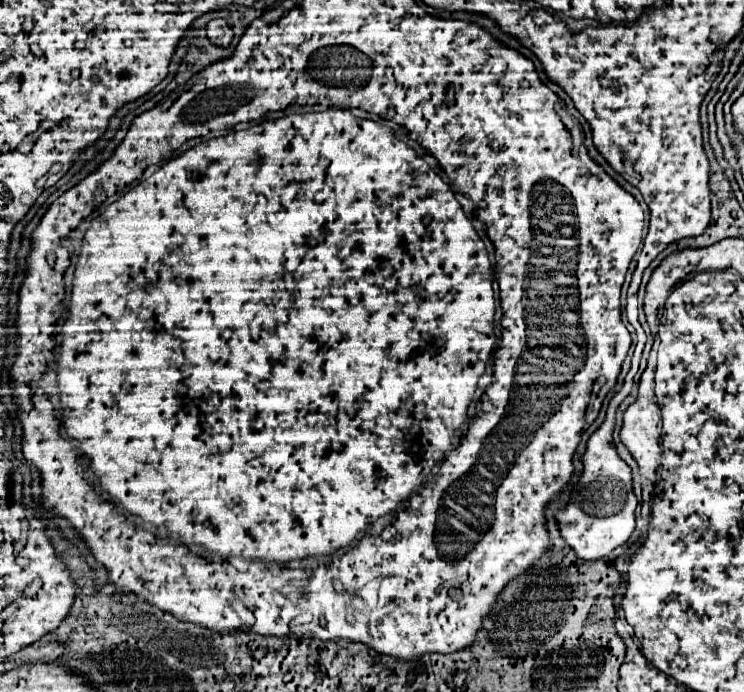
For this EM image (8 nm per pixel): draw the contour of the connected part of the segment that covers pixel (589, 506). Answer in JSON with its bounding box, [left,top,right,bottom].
[556,378,638,560]

